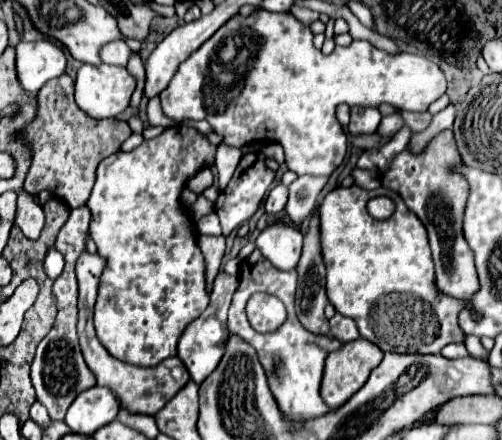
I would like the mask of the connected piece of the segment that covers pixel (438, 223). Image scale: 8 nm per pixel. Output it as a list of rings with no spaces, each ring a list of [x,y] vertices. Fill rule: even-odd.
[[[442,131],[436,135],[420,155],[412,155],[404,149],[396,155],[388,173],[382,173],[382,185],[394,189],[404,199],[406,207],[418,215],[424,223],[430,239],[432,259],[436,265],[436,283],[438,289],[454,299],[468,299],[478,289],[478,277],[474,267],[472,249],[462,235],[462,217],[464,205],[468,199],[468,183],[458,173],[452,173],[452,165],[460,165],[460,155],[456,153],[456,143],[452,131]]]

